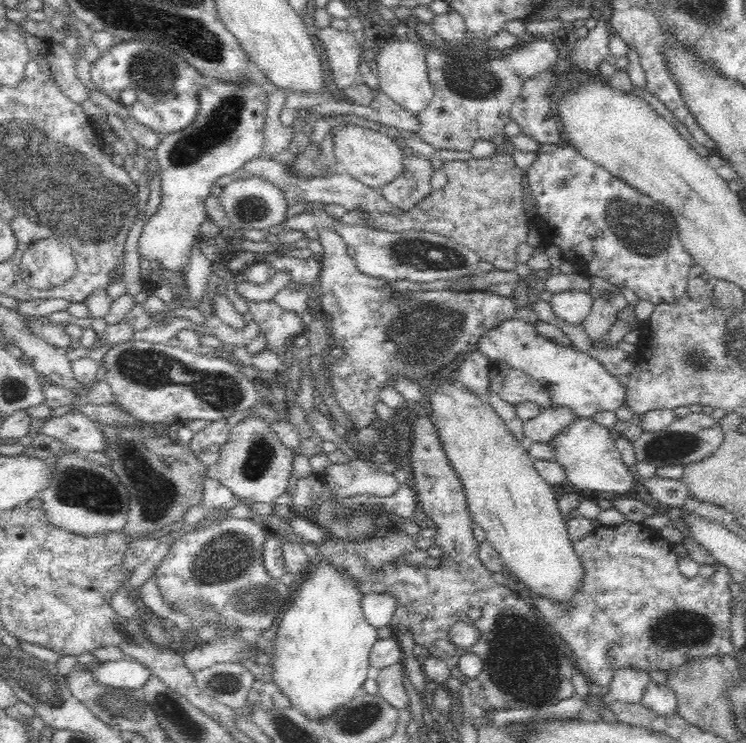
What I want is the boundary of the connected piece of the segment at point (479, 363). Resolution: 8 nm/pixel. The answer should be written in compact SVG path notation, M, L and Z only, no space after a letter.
M476 349L461 354L464 357L460 370L456 376L456 383L464 385L466 389L476 393L480 399L487 401L489 390L489 377L491 362L484 357L484 354Z

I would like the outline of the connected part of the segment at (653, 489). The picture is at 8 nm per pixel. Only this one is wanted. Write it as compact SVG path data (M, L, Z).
M651 477L642 480L642 486L652 496L652 502L665 504L667 507L682 507L689 498L689 488L681 480Z

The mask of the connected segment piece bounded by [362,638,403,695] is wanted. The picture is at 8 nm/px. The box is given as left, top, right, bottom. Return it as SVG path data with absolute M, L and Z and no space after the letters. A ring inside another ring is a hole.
M391 638L378 639L371 648L367 679L363 684L362 693L376 694L378 672L391 664L402 664L402 661L402 650L396 640Z

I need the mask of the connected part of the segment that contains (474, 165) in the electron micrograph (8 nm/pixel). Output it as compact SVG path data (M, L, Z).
M496 152L490 157L481 159L472 157L465 161L452 161L451 163L446 164L445 170L448 173L448 180L444 188L441 188L440 190L432 189L430 191L430 194L428 194L428 196L425 196L420 202L418 202L418 204L416 204L414 208L400 211L397 215L394 215L394 213L373 214L370 221L372 221L374 228L382 229L383 231L388 232L404 232L408 230L422 230L424 232L433 232L445 236L448 239L452 239L458 244L461 244L462 246L468 247L470 250L473 250L480 257L480 260L493 264L493 268L495 270L515 270L516 265L518 264L516 258L516 248L518 248L518 246L520 246L522 242L526 242L528 234L527 223L530 220L528 215L525 213L524 208L522 207L522 196L524 196L524 192L522 190L522 181L525 170L520 169L520 167L518 167L516 163L514 163L514 159L512 159L512 156L508 152Z

